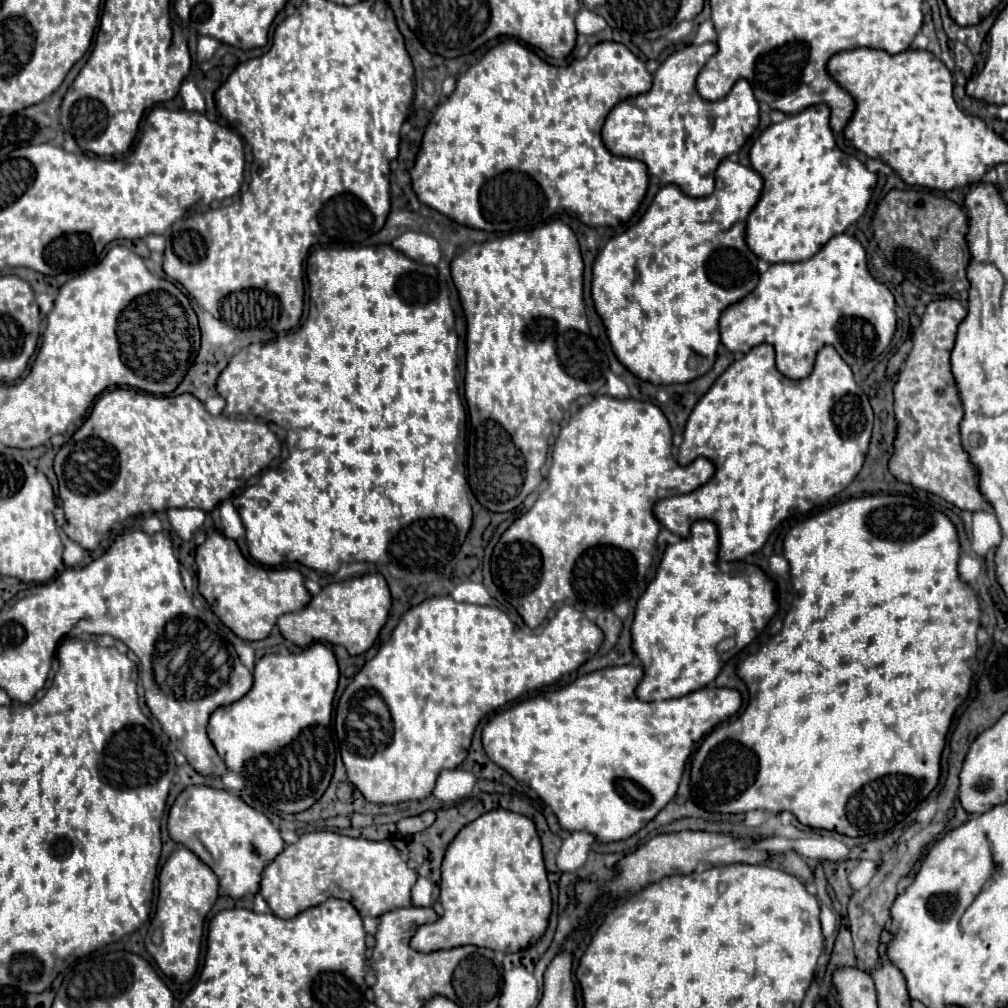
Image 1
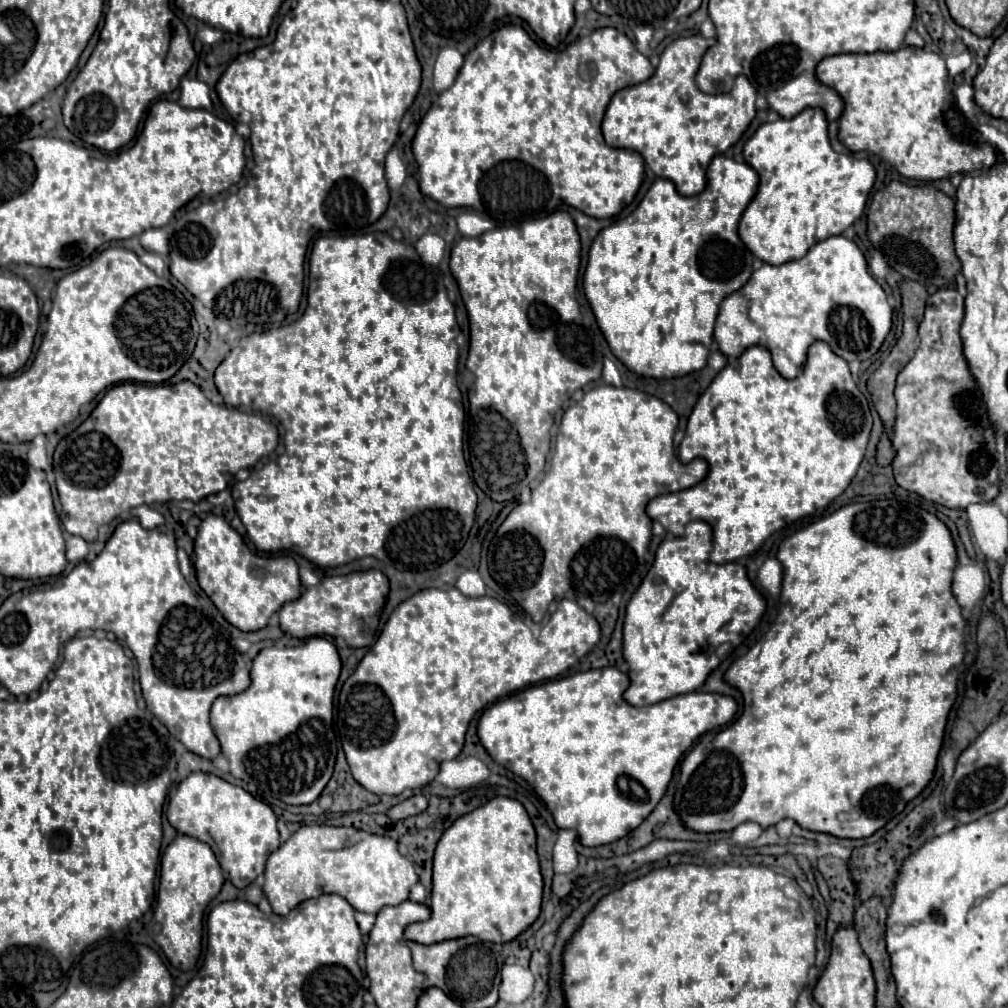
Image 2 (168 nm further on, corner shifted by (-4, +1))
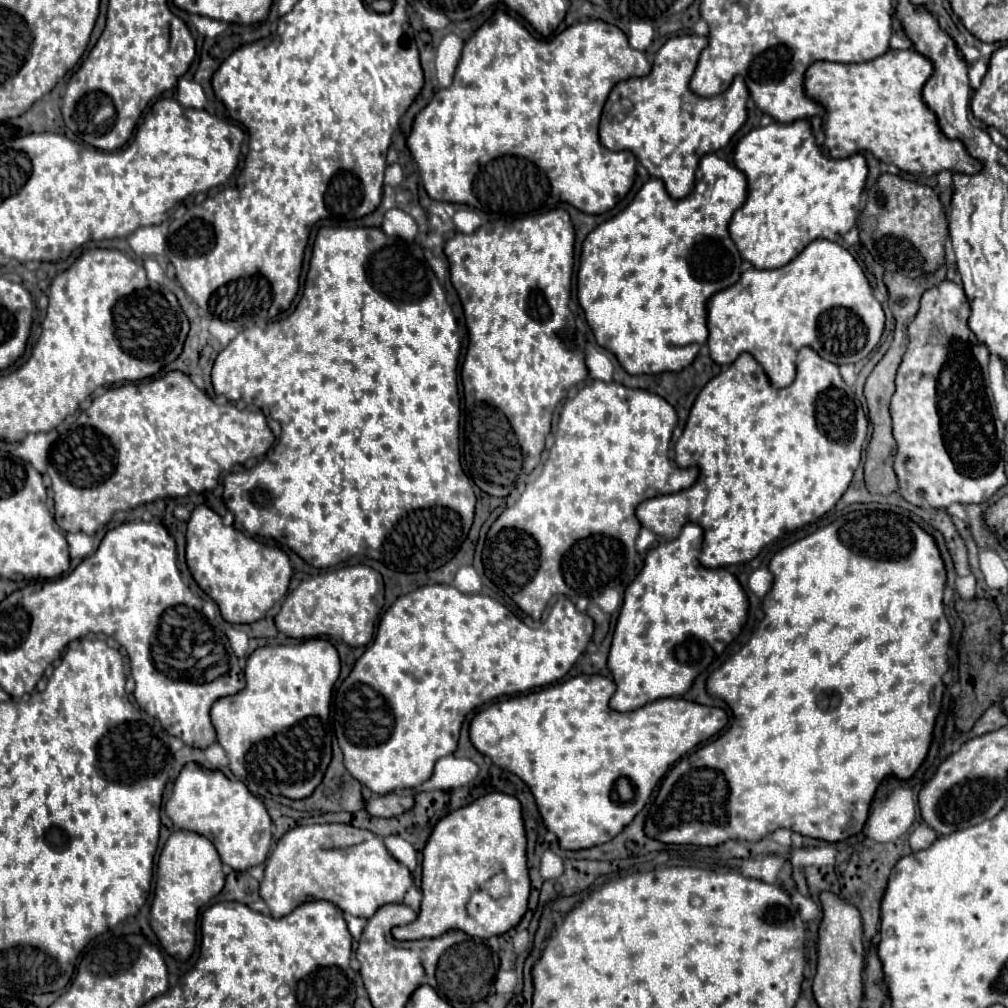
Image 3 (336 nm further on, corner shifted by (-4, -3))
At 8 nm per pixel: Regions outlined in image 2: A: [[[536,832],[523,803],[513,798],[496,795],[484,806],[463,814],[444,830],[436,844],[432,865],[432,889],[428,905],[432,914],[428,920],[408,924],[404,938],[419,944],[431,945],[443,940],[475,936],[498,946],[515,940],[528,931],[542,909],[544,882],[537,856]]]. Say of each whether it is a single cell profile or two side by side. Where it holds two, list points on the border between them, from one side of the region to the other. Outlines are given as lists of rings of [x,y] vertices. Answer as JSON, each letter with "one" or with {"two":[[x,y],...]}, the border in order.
{"A":"one"}

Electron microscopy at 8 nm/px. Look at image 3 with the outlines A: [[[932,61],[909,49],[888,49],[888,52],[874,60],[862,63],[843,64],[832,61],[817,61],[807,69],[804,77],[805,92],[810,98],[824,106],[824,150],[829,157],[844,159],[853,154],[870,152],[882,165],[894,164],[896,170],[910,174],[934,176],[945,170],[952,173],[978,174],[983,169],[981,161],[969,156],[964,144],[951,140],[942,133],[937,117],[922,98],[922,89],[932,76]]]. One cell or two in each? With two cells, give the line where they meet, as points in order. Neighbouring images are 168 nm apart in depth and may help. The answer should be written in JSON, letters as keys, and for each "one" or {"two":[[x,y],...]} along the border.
{"A":"one"}

